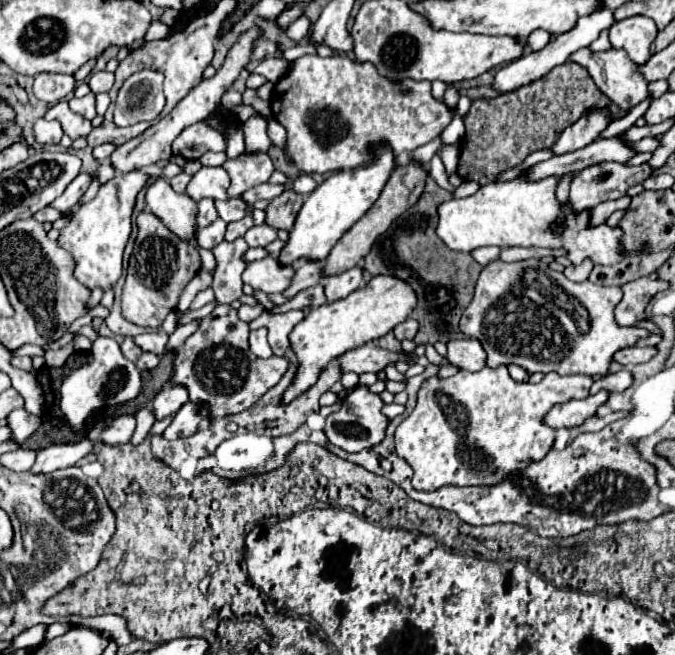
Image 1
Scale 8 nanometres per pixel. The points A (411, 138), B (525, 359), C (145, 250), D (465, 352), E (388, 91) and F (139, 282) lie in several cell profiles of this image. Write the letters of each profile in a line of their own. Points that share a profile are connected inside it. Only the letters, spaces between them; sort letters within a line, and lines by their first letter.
A E
B
C F
D

